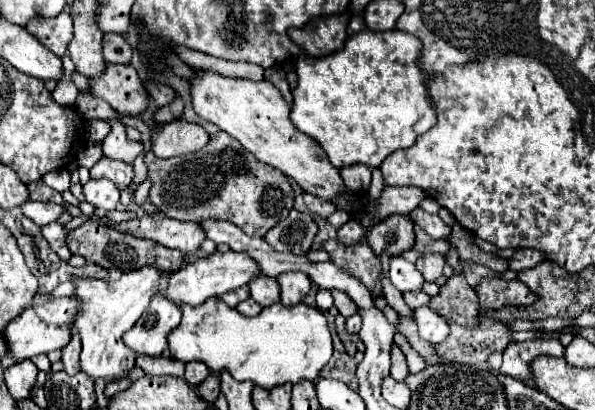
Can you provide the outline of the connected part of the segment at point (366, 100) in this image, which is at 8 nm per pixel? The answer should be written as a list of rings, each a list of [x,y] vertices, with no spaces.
[[[363,30],[359,34],[353,34],[339,52],[321,58],[299,56],[295,64],[297,86],[293,88],[291,106],[293,124],[301,132],[315,138],[327,152],[331,164],[337,168],[345,168],[351,164],[365,164],[369,168],[381,166],[381,162],[391,152],[413,146],[417,136],[421,136],[435,124],[435,110],[427,100],[425,78],[417,66],[419,50],[421,42],[407,32]]]

